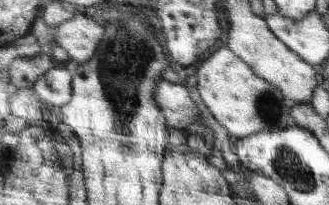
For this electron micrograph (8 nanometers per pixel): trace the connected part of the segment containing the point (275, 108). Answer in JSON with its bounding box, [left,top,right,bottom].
[193,45,297,138]

